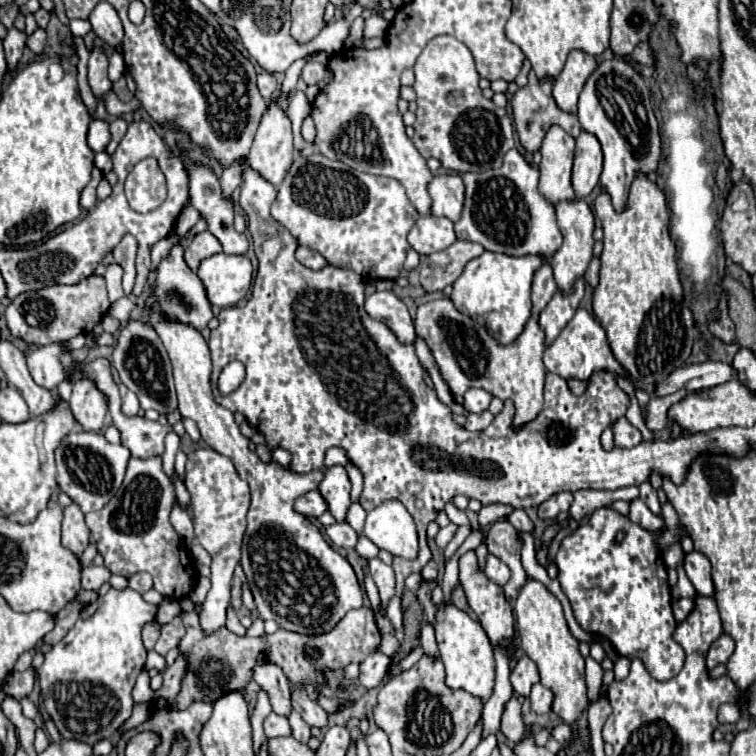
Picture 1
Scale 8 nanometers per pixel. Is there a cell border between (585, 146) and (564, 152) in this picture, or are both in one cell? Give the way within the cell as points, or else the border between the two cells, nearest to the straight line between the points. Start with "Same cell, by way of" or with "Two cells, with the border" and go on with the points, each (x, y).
Two cells, with the border (575, 197), (575, 192), (572, 188), (571, 179), (576, 139)

